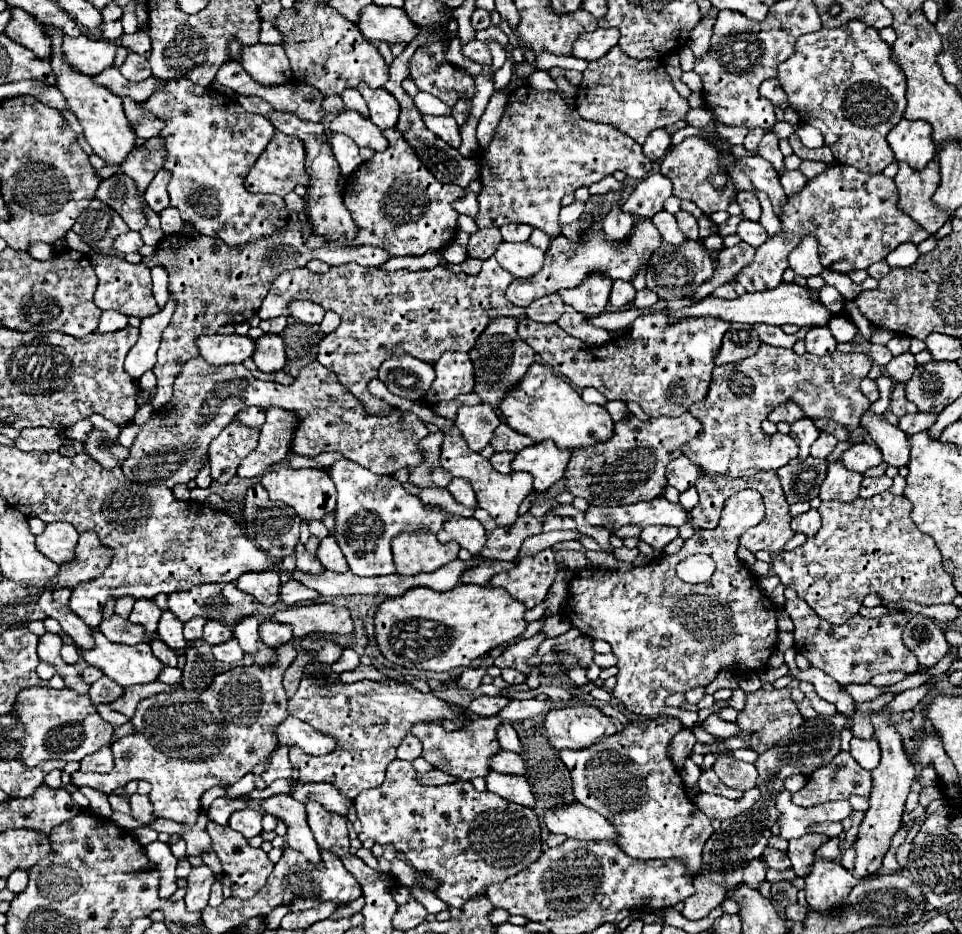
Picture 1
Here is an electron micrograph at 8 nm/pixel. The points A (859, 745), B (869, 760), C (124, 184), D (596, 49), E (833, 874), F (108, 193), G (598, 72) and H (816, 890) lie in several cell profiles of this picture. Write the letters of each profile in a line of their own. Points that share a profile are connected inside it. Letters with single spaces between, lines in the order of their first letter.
A B
C F
D
E H
G

